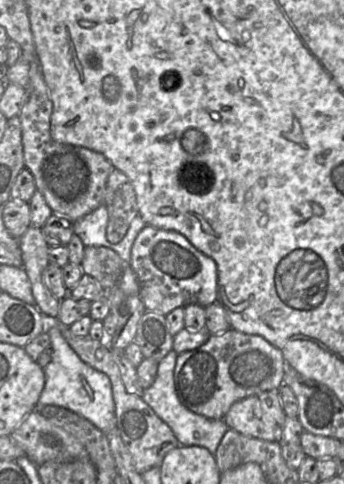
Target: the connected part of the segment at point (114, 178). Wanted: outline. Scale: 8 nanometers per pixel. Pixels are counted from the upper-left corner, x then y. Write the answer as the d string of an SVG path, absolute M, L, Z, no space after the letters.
M114 168L108 176L104 205L108 210L106 237L111 243L118 243L125 237L132 220L139 214L133 185L118 169Z

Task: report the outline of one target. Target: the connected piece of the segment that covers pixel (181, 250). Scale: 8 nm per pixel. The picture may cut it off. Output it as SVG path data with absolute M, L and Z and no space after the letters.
M146 225L133 243L129 266L137 276L139 296L148 311L165 316L177 307L189 304L206 307L217 302L218 276L215 261L176 231Z

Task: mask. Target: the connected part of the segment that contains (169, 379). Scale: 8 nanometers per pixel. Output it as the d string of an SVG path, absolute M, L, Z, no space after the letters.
M171 350L161 361L159 361L157 377L149 388L144 390L142 399L146 402L157 416L163 420L173 431L175 437L182 446L202 446L207 448L215 456L217 448L230 429L223 419L209 419L196 414L186 408L179 400L174 382L174 370L178 353Z

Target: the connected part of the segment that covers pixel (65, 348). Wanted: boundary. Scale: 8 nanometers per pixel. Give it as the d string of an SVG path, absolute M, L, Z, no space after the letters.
M48 325L46 330L53 349L50 363L43 368L45 386L38 406L55 405L69 409L91 421L106 435L116 427L115 405L109 377L83 362L63 337L59 326Z

